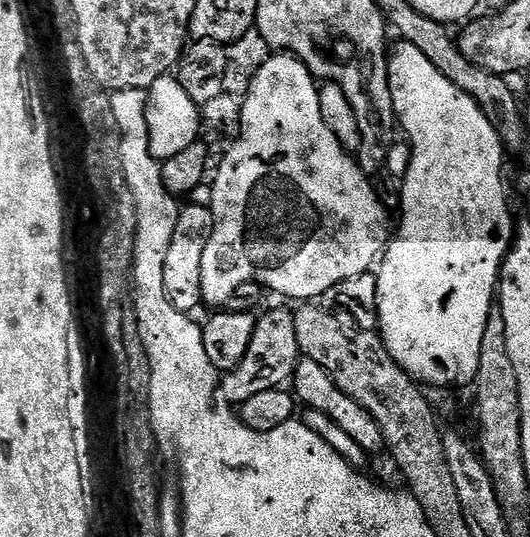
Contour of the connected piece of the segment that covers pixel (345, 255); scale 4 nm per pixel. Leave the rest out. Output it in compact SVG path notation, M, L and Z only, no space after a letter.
M276 52L266 59L258 68L257 74L250 84L249 94L245 98L244 107L238 117L238 129L240 135L236 143L228 150L228 155L220 162L216 170L216 179L212 182L212 202L210 209L212 219L215 220L210 240L206 244L206 252L202 256L202 302L206 307L227 307L230 296L242 284L257 282L263 288L273 290L276 294L285 294L288 298L304 298L300 300L320 300L324 293L334 284L342 284L342 280L350 280L350 276L362 276L369 273L379 263L383 253L388 248L390 230L388 234L388 210L380 203L376 190L372 187L373 179L362 172L362 168L356 163L355 157L345 150L344 145L326 128L326 120L322 120L322 108L320 107L320 86L312 73L293 54Z

